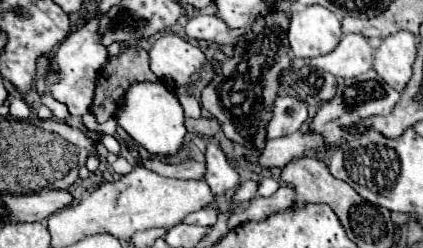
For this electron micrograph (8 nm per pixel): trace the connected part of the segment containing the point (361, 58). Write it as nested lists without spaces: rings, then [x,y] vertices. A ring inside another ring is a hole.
[[[347,34],[341,38],[339,46],[325,56],[311,58],[311,66],[315,70],[329,72],[339,78],[355,78],[371,68],[373,54],[367,38],[361,34]]]

